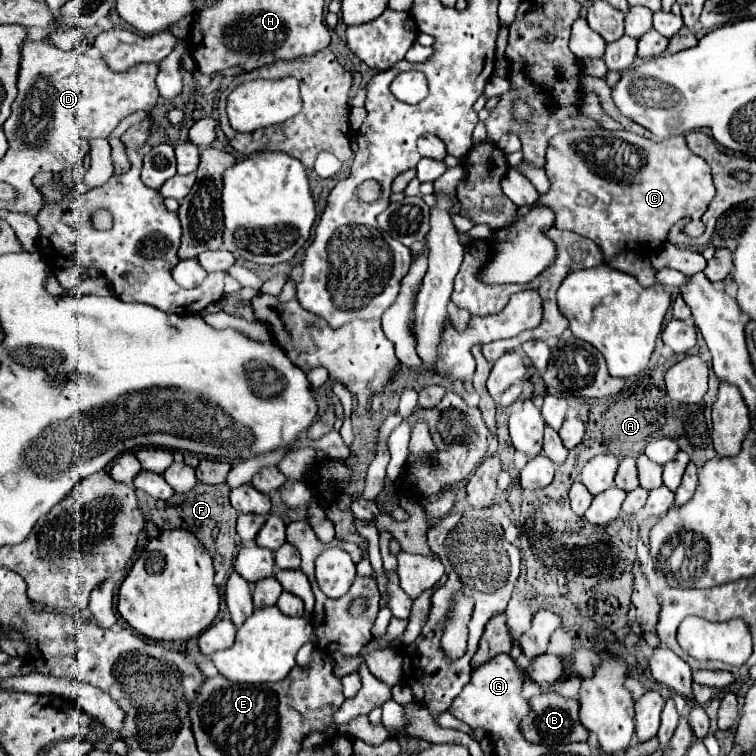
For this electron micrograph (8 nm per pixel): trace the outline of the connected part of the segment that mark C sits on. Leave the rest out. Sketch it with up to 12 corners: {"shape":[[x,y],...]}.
{"shape":[[685,136],[549,140],[555,228],[657,250],[715,186]]}

